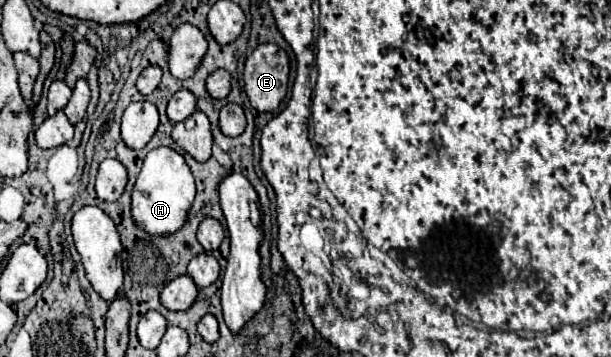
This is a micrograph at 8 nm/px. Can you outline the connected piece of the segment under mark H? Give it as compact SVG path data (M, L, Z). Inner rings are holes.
M157 147L149 151L131 195L133 219L137 221L137 225L141 225L151 235L175 233L185 223L193 199L195 199L195 181L183 155L179 155L171 147Z

